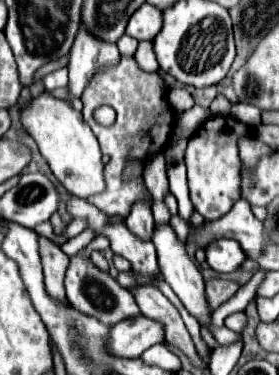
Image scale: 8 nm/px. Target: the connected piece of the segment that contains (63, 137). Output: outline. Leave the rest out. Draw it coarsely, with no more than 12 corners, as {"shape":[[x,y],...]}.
{"shape":[[49,92],[19,110],[73,196],[105,190],[99,142],[79,110]]}

